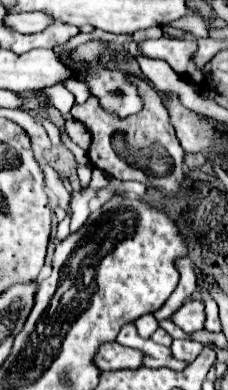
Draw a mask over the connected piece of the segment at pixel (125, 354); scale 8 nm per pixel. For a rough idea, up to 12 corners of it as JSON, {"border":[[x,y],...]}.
{"border":[[102,344],[92,360],[100,372],[140,368],[142,352]]}

